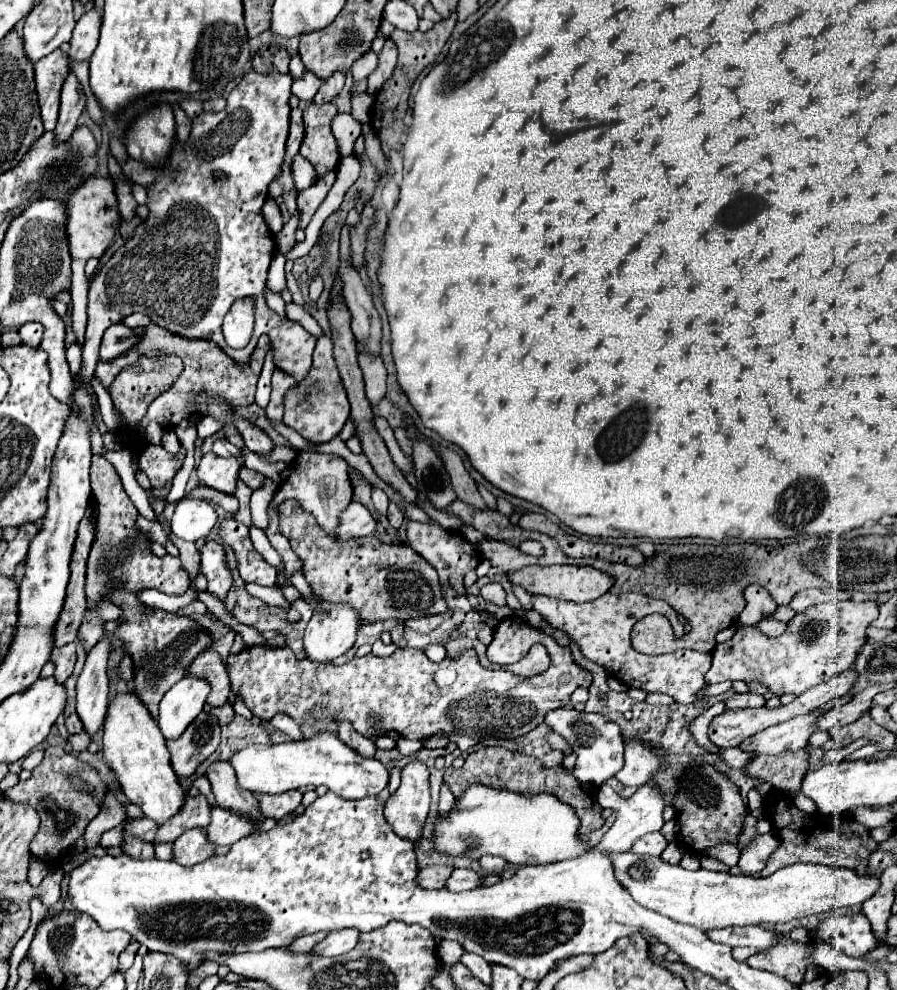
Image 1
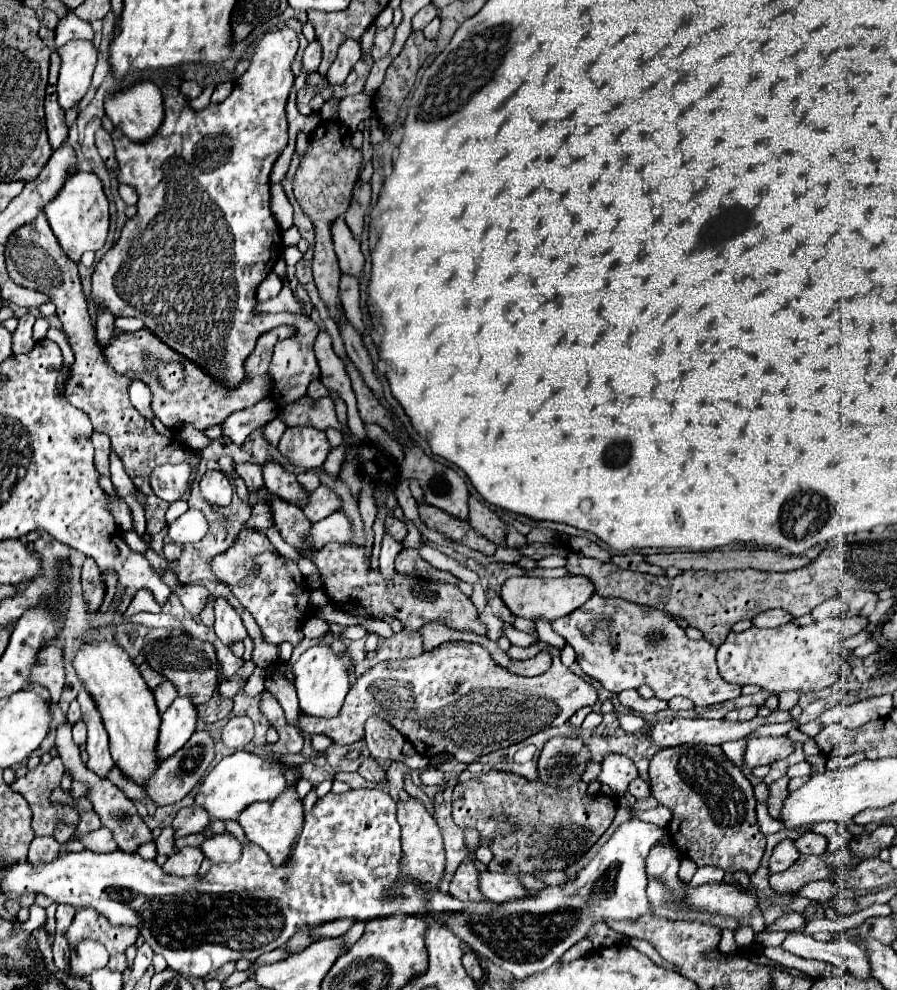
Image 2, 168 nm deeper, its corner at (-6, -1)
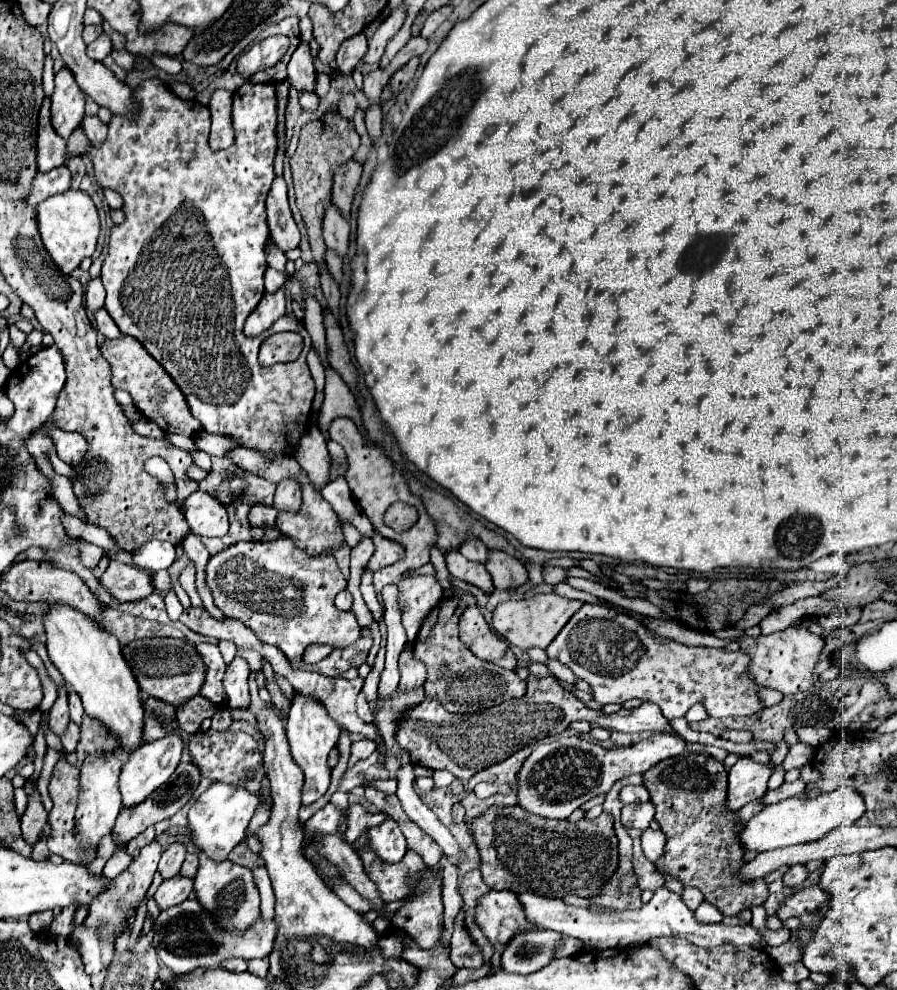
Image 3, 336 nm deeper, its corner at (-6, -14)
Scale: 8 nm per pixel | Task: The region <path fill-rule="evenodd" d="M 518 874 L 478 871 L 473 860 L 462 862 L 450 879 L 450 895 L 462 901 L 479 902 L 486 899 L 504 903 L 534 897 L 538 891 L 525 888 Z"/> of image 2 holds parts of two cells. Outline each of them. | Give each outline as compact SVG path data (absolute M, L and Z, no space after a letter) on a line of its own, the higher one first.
M473 860L462 862L453 878L450 879L450 895L452 898L462 899L462 901L479 902L485 901L486 896L482 894L478 883L478 868Z
M482 870L478 873L478 883L482 894L492 902L504 903L534 897L538 891L525 888L519 882L518 874L493 873Z

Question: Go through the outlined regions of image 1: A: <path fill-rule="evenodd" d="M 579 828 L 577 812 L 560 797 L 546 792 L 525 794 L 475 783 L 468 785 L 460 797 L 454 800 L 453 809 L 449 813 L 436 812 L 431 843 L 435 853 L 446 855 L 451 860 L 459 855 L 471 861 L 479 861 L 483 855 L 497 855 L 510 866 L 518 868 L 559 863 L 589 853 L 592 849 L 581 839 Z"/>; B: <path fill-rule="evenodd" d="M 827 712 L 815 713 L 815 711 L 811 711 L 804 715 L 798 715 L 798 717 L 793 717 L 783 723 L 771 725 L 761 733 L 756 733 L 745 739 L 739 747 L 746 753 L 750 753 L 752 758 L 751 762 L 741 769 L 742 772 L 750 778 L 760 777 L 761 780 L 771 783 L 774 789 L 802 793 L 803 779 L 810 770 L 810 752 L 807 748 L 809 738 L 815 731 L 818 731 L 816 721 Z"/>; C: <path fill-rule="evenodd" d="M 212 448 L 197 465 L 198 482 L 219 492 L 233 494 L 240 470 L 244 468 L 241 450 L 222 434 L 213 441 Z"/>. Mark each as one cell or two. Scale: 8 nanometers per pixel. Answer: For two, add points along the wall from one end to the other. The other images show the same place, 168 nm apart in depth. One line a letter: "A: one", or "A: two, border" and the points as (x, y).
A: one
B: two, border (806, 747), (769, 755), (755, 753), (752, 756)
C: two, border (212, 451), (221, 456), (240, 455)

